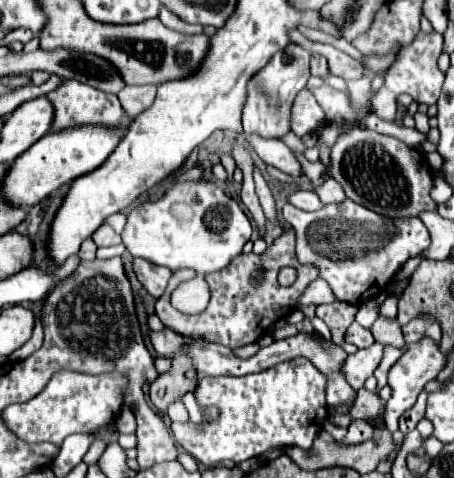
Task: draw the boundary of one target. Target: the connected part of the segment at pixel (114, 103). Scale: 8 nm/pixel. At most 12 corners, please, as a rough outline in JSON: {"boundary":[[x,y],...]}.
{"boundary":[[63,79],[51,131],[129,125],[117,95]]}

